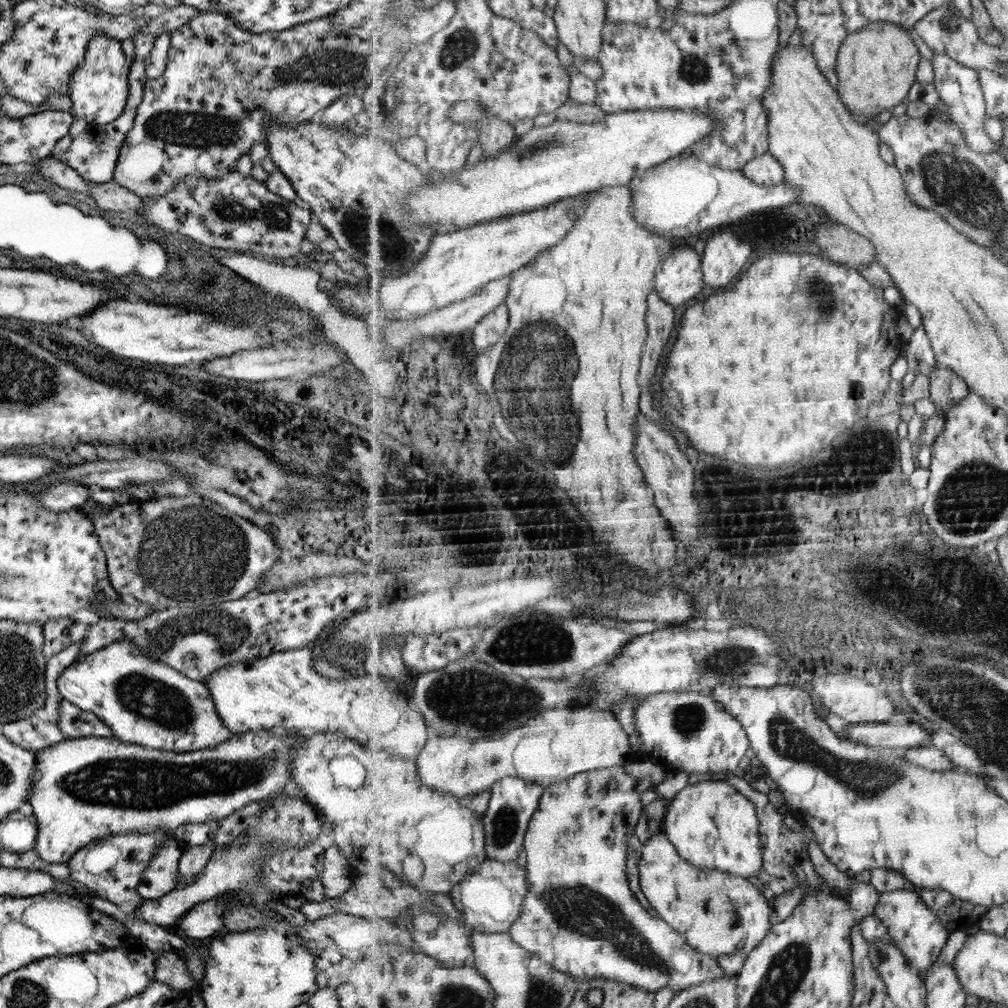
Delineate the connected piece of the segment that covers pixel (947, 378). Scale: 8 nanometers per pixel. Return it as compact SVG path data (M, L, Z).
M937 368L931 376L931 398L938 411L947 412L953 403L962 401L971 389L967 382L948 368Z

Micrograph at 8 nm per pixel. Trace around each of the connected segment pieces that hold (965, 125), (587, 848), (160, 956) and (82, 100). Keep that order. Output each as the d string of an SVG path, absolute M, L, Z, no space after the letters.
M933 52L931 60L934 66L934 85L941 95L941 100L947 106L946 114L956 122L966 134L969 146L978 153L993 154L997 152L997 144L991 140L985 132L985 116L987 104L984 97L982 82L978 71L969 68L960 62L956 62L950 56L940 55Z
M617 765L576 774L567 782L545 790L544 796L541 798L540 808L537 810L536 815L533 816L524 840L525 855L523 860L528 872L529 894L526 896L521 917L513 924L509 934L514 941L517 941L517 944L535 953L541 960L552 964L553 968L556 968L559 972L570 974L580 980L604 977L605 979L639 986L652 993L657 993L664 988L679 992L679 990L687 990L712 980L719 980L727 974L717 962L716 957L700 953L696 948L693 948L683 935L676 932L675 928L663 925L660 919L653 917L652 913L633 894L631 884L629 884L627 869L629 866L628 838L633 833L637 833L637 824L639 824L639 820L643 816L643 807L645 806L643 805L643 794L639 795L635 792L637 782L637 778L626 772L624 765Z
M152 950L156 956L154 960L154 980L168 984L172 990L181 990L185 992L193 987L192 978L187 970L186 964L176 951Z
M93 35L87 43L82 61L68 78L68 97L71 100L71 116L85 122L107 124L121 115L125 108L130 59L121 51L118 40L102 35Z

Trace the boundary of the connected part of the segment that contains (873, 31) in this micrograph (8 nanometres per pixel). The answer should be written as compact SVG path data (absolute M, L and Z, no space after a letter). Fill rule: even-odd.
M870 21L863 30L847 35L842 43L836 68L840 77L838 94L846 107L861 117L874 118L891 111L909 98L921 59L919 48L899 24Z

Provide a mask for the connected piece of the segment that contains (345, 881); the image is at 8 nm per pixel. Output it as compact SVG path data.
M324 843L323 870L320 878L325 899L341 896L350 885L353 862L339 854L335 846Z

